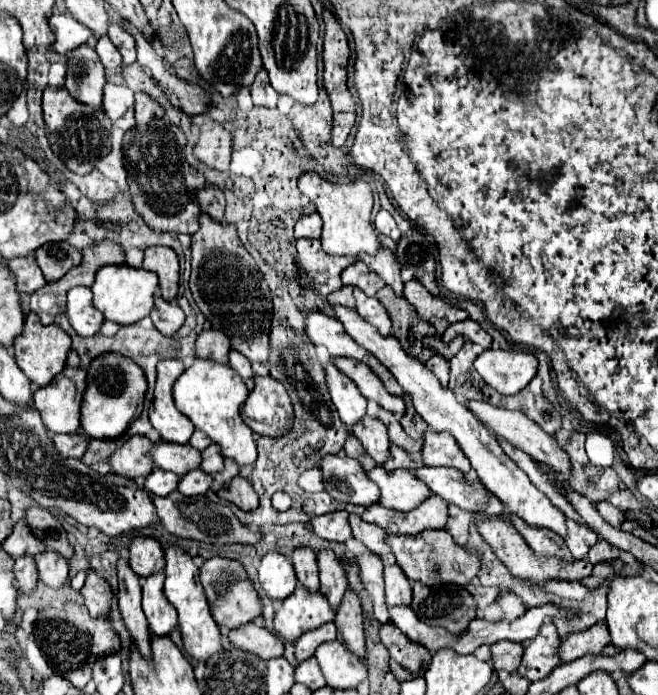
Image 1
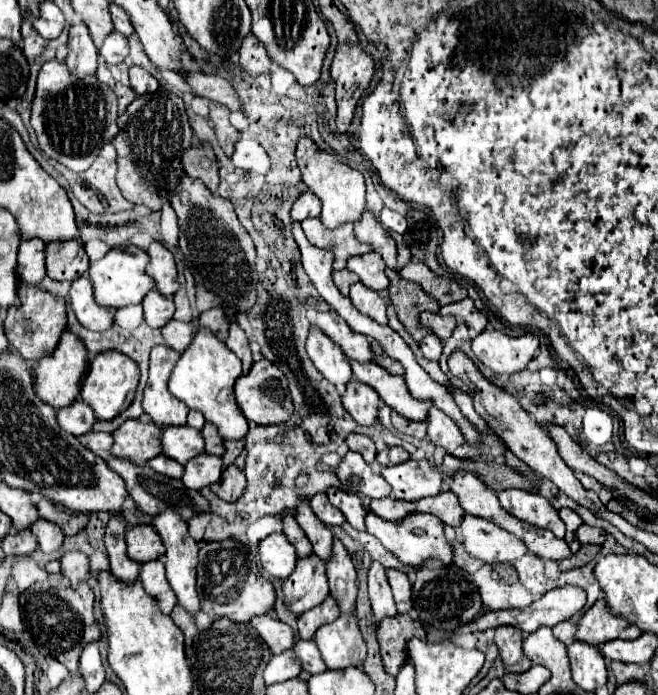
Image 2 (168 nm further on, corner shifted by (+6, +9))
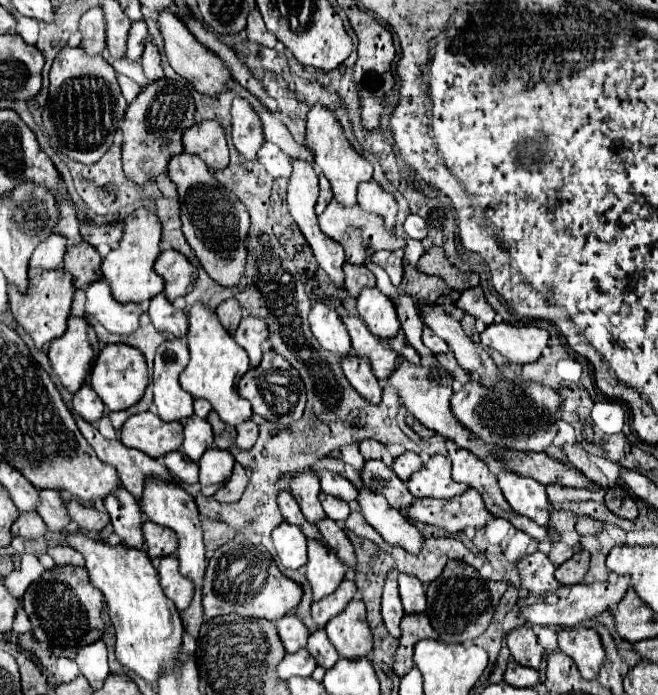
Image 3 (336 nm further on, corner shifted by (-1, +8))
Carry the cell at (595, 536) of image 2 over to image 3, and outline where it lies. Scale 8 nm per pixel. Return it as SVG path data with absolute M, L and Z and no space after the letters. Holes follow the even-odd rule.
M579 517L577 521L577 533L579 535L597 535L603 531L603 523L595 521L591 517Z

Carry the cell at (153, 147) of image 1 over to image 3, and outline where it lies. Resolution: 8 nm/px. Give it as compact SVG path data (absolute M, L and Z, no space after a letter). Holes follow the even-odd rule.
M151 43L145 45L141 65L145 77L153 83L149 83L139 93L139 97L129 105L125 113L125 121L121 127L123 131L121 159L127 179L143 187L149 181L157 181L161 173L167 173L167 165L175 153L183 153L181 137L185 129L189 129L189 125L195 125L195 103L187 85L183 85L181 81L163 79L161 57L157 47L153 47Z

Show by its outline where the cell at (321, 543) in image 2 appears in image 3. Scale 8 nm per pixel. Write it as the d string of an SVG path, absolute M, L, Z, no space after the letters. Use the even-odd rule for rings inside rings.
M305 471L305 473L299 473L293 477L291 481L291 491L293 491L293 497L295 501L299 503L305 519L313 525L317 525L319 521L323 521L323 517L327 517L323 513L323 507L317 499L319 495L319 479L311 473L311 471Z

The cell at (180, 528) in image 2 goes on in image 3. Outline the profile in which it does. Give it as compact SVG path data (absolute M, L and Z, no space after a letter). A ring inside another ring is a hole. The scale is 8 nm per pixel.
M147 479L145 483L145 493L143 499L139 501L145 517L157 525L169 527L177 533L179 547L177 547L177 559L179 559L179 571L183 577L189 581L197 583L205 575L207 559L205 559L205 545L203 545L203 535L201 535L201 523L199 523L199 511L193 501L193 497L181 487L175 487L171 483L163 483L161 479Z

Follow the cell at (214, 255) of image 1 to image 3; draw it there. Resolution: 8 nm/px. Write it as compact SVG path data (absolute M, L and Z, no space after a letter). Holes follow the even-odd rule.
M175 155L169 163L169 179L177 185L181 201L183 235L193 247L201 267L207 275L223 287L239 285L247 263L247 237L249 237L249 213L245 205L227 191L207 169L207 165L195 155Z

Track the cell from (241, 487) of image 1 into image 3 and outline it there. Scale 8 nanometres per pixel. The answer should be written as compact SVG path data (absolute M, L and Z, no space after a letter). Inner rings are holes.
M235 463L231 479L229 479L227 485L223 485L213 497L215 497L217 501L221 501L221 503L235 503L235 501L241 499L247 483L249 483L249 471L247 471L243 465Z

